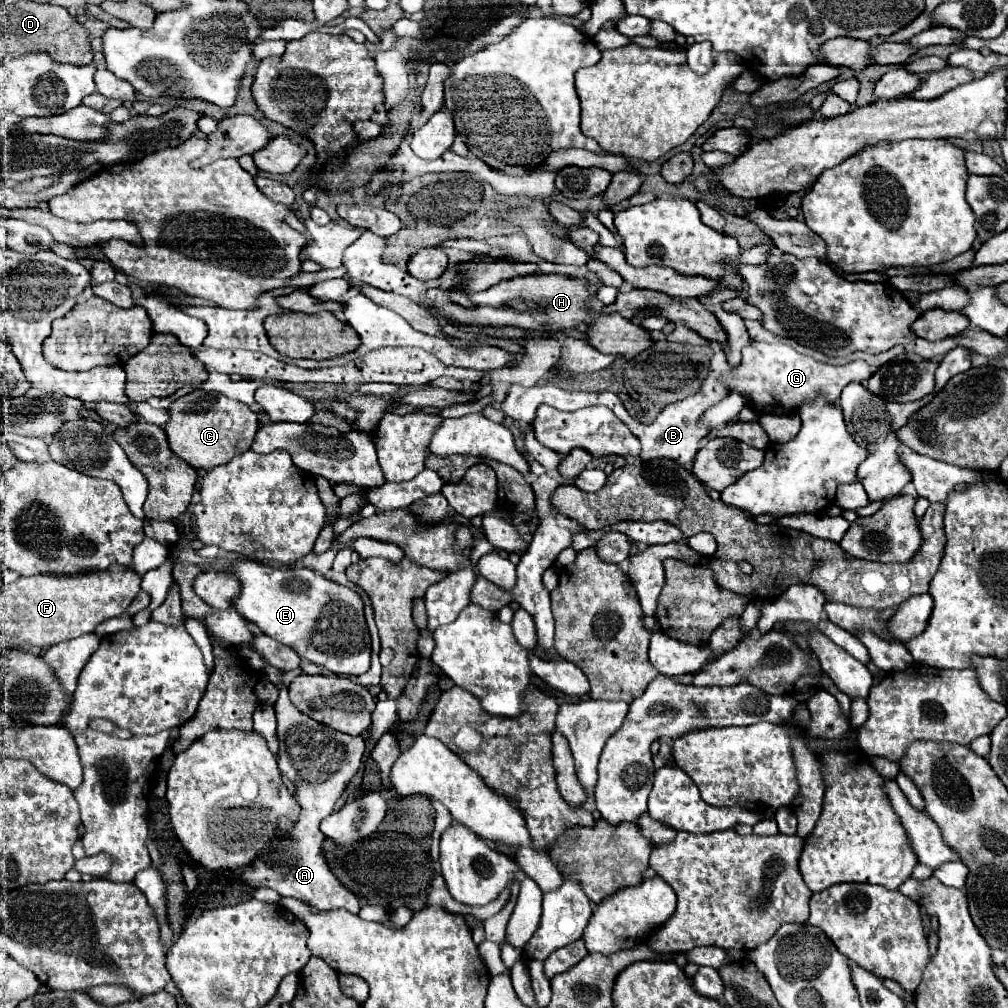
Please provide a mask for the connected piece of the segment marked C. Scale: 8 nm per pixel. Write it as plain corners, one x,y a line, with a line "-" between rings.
194,389
170,405
168,417
164,425
168,445
176,457
194,469
212,469
220,463
228,463
232,457
250,449
258,431
258,415
248,405
228,399
218,391

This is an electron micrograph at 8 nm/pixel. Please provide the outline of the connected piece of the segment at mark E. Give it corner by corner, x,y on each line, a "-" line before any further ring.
216,557
212,563
202,565
202,569
204,571
214,569
218,573
236,577
240,581
240,595
236,595
232,599
232,607
244,619
254,623
262,633
292,647
302,659
308,659
310,663
326,667
332,673
366,673
368,671
368,667
370,667
370,633
368,633
368,627
364,621
362,599
350,587
328,581
310,569
294,569
294,567
276,569
276,567
262,565
262,563
244,559
244,557
236,557
236,559

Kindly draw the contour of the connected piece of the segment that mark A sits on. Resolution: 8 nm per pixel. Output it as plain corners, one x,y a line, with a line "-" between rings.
296,668
292,671
286,671
282,673
282,685
280,686
280,695
278,695
278,701
274,703
274,709
276,709
276,719
278,719
278,741
280,741
280,751
278,751
278,767
282,771
282,775
286,775
294,785
296,785
296,801
300,803
302,807
302,813
296,821
296,825
292,825
290,829
280,829
278,827
278,835
280,839
276,839
260,857
256,857
256,861
244,871
244,881
248,885
254,885
254,887
270,887
274,891
278,891
282,897
294,897
302,903
306,903
308,907
312,909
318,909
318,911
326,911
326,909
348,909
350,913
358,913
360,905
358,905
358,899
354,893
350,893
348,889
344,889
338,879
334,877
334,873
328,869
326,861
324,861
324,855
322,855
322,841
324,841
324,835
320,833
318,825
324,817
328,817
332,811
334,811
334,803
338,801
338,797
344,793
348,781
356,775
358,767
360,767
360,761
362,761
362,755
364,755
364,737
352,737
352,735
344,735
344,733
338,733
338,739
332,735
324,735
322,729
324,725
312,721
310,717
306,717
304,713
300,713
292,701
288,699
288,685
293,679
300,675
302,670

